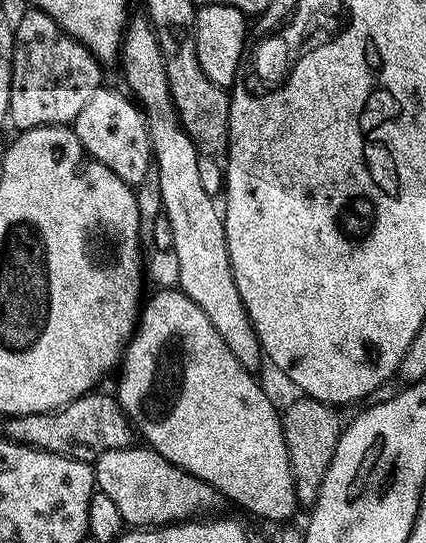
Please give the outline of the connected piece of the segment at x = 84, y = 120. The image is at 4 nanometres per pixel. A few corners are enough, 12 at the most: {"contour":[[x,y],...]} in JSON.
{"contour":[[94,91],[74,128],[84,152],[122,183],[154,156],[127,92]]}

